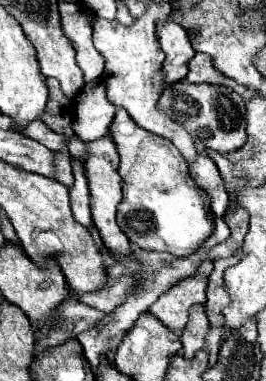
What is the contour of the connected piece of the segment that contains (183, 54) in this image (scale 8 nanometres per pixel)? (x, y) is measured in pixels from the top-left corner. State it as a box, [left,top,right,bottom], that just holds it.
[157,20,195,86]

